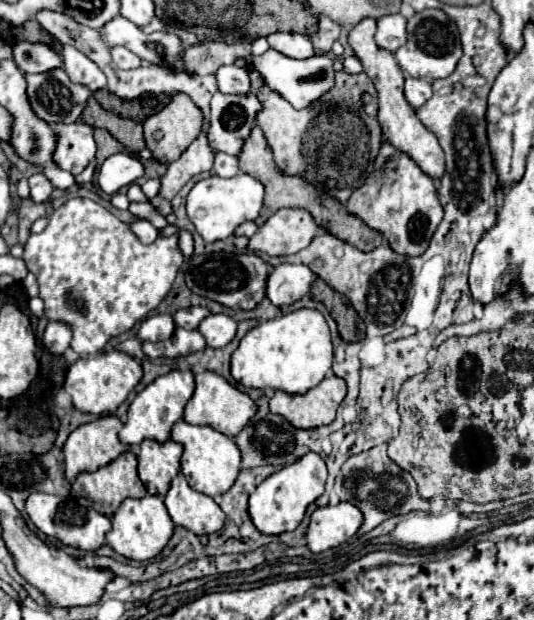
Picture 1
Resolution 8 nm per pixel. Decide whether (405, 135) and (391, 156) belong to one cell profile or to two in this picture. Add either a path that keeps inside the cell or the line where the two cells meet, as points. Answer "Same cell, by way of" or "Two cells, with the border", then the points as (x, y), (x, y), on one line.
Two cells, with the border (383, 139), (392, 143), (399, 151), (407, 153), (429, 177), (435, 180)

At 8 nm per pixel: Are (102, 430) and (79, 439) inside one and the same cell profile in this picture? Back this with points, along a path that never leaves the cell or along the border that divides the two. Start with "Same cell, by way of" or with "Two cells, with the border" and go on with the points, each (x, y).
Same cell, by way of (83, 441)

